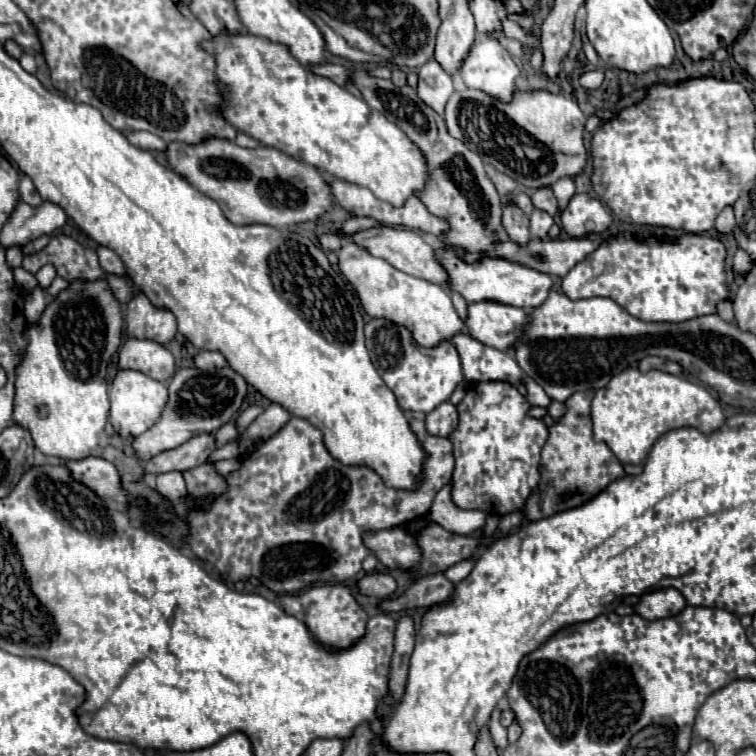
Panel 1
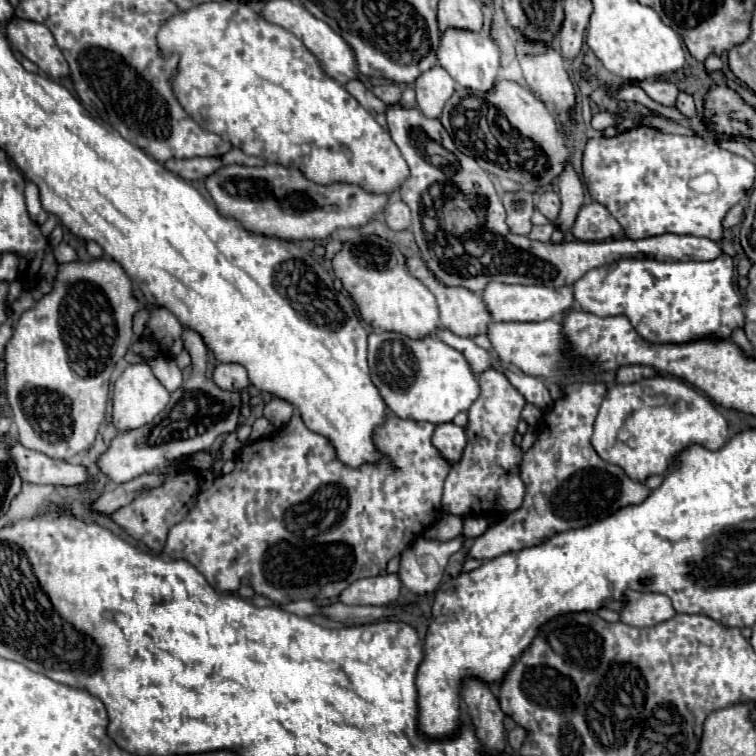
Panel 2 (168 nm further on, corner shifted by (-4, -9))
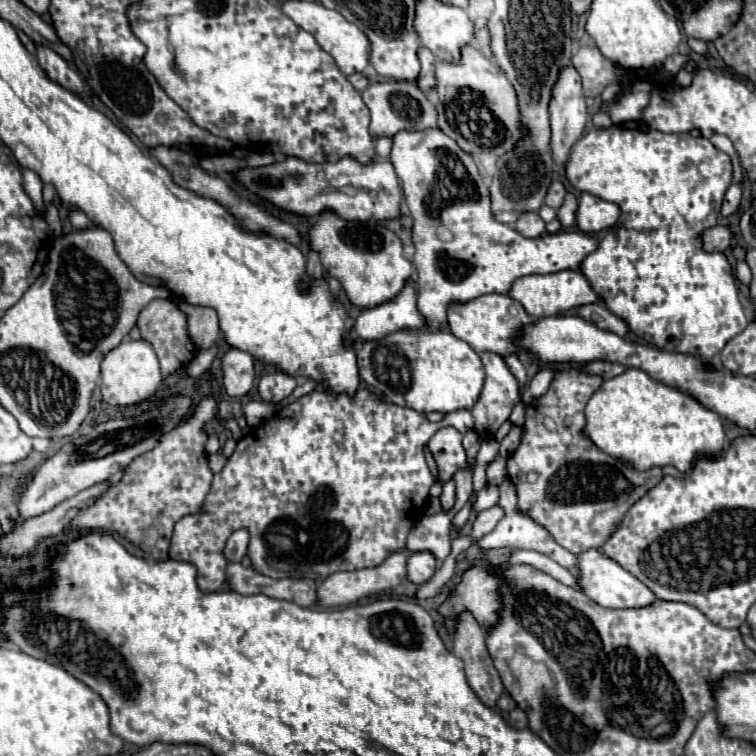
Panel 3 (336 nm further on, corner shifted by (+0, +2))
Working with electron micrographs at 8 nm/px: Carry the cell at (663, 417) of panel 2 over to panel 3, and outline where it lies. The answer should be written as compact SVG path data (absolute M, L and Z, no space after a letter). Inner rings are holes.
M637 368L605 380L591 396L585 416L585 434L605 454L625 460L635 470L671 464L679 472L689 472L699 456L717 456L727 444L717 412L703 408L689 394L651 380Z

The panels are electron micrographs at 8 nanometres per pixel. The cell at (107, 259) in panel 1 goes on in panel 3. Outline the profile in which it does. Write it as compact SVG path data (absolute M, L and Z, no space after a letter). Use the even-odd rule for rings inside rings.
M71 208L69 210L69 220L73 224L73 228L87 228L89 226L89 218L79 210L79 208Z

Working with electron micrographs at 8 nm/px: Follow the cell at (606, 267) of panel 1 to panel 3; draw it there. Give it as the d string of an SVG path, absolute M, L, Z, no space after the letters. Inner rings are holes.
M615 124L607 130L595 128L583 134L571 148L565 168L567 180L579 192L611 200L621 208L615 236L605 236L597 250L581 264L581 272L587 276L601 302L619 316L637 338L651 346L713 360L713 356L717 356L723 346L749 324L737 296L727 256L703 252L701 240L701 234L717 224L723 196L733 182L731 158L717 150L707 138L663 134L639 124Z

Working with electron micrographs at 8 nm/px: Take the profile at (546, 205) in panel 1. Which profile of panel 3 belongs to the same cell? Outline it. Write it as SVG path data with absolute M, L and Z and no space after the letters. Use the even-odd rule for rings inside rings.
M553 182L553 184L551 184L551 188L549 188L549 192L547 192L547 196L545 196L545 204L557 210L557 208L563 204L565 194L567 194L565 186L563 186L561 182Z

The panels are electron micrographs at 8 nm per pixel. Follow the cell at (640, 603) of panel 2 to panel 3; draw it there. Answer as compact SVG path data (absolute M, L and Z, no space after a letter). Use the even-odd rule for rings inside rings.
M589 548L581 554L577 554L577 584L593 602L605 608L641 608L651 602L655 602L655 594L637 580L631 572L627 572L623 566L619 566L613 558L605 556L599 548Z

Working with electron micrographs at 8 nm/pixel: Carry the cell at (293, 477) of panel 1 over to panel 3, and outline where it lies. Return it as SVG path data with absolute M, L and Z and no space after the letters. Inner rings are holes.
M359 388L353 396L309 392L253 428L251 432L255 434L247 434L237 442L225 468L215 474L203 510L175 524L169 556L191 562L197 568L197 586L201 592L217 592L223 588L223 548L231 532L239 528L247 528L251 534L251 556L263 554L271 568L293 572L285 574L289 578L307 576L323 582L333 572L379 566L391 552L405 550L407 534L427 506L429 488L435 480L427 468L423 446L443 426L473 428L473 424L469 410L445 414L441 422L433 424L411 408L381 402L369 388Z

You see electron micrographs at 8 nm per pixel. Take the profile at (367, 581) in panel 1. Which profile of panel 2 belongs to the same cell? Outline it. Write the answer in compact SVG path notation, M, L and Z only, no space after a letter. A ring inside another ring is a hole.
M377 575L357 579L339 595L345 605L391 605L397 601L401 581L397 575Z

